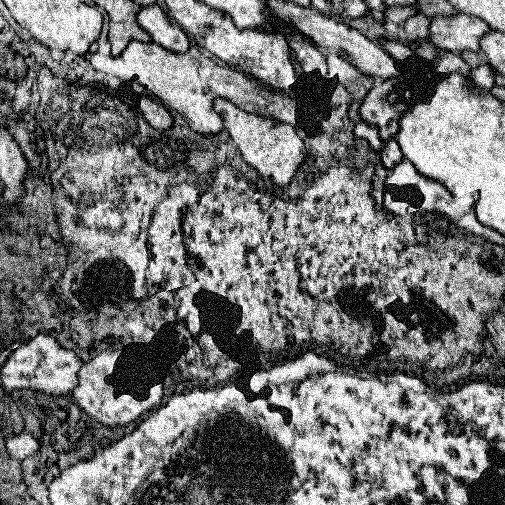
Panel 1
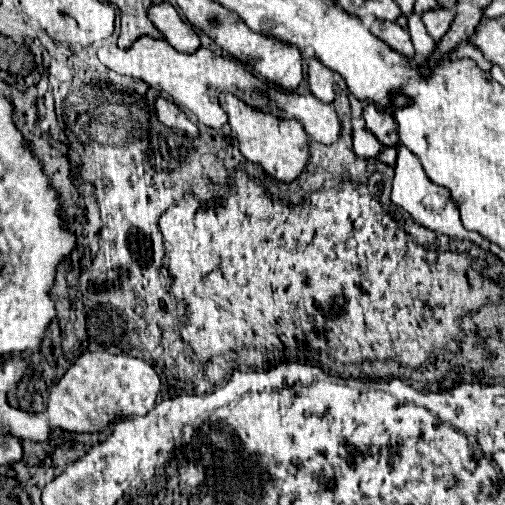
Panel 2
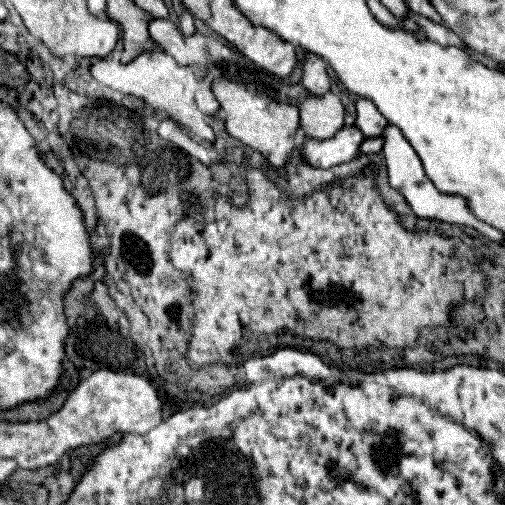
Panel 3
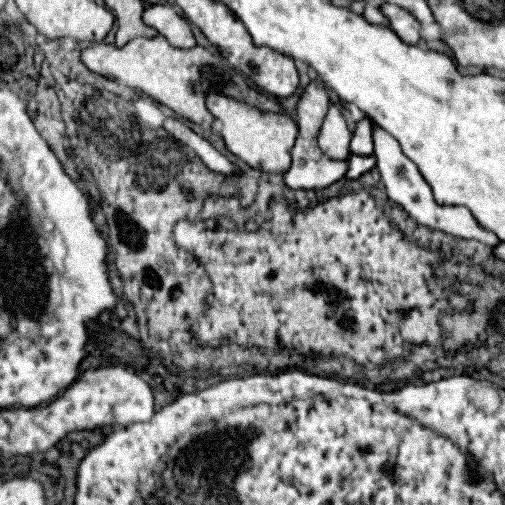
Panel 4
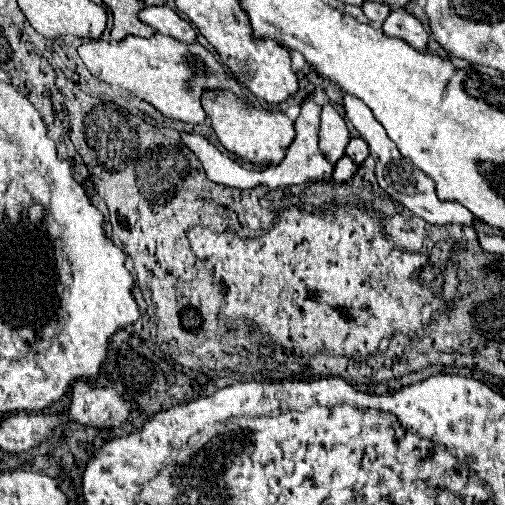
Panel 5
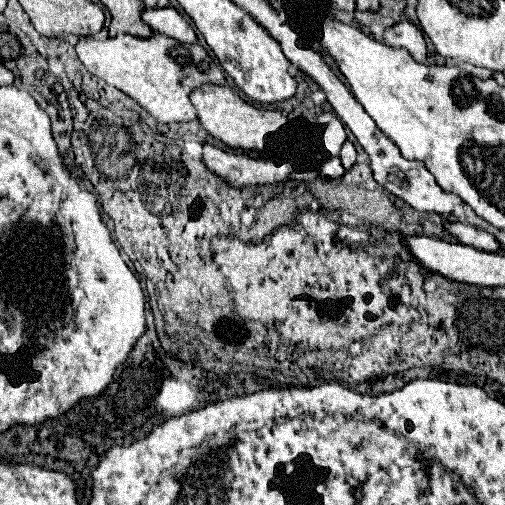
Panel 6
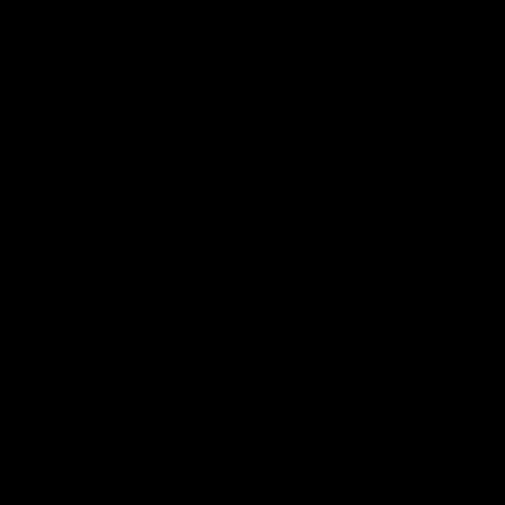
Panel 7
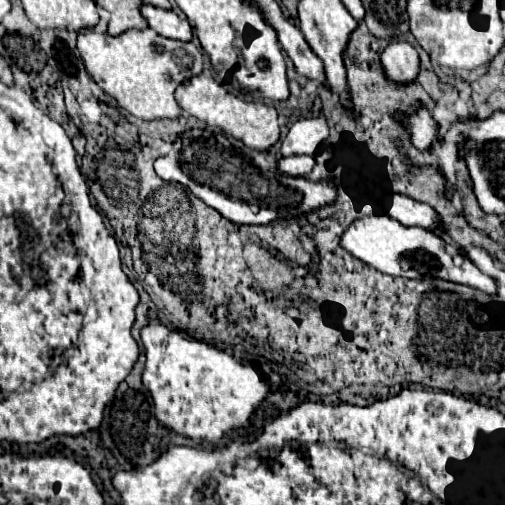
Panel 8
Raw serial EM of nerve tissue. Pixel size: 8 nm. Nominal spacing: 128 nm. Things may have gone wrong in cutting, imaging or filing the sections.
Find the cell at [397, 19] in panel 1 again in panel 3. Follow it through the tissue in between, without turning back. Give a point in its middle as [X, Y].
[491, 20]

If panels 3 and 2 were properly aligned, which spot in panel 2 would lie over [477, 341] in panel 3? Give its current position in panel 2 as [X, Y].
[479, 355]

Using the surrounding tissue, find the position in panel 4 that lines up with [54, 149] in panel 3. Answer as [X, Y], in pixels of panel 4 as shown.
[52, 135]

